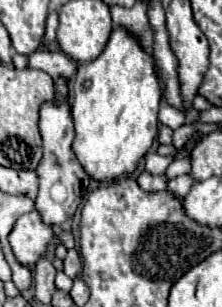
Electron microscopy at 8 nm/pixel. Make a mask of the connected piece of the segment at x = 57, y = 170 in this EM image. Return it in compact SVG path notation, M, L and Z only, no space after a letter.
M59 77L55 81L55 97L41 105L39 129L41 129L41 137L43 137L43 157L41 157L41 163L35 171L39 177L35 211L41 213L41 219L45 221L45 225L61 225L77 211L81 197L83 197L83 191L87 191L89 181L91 181L89 175L79 165L79 161L75 159L75 155L71 153L75 127L73 127L69 87L65 83L65 77Z

